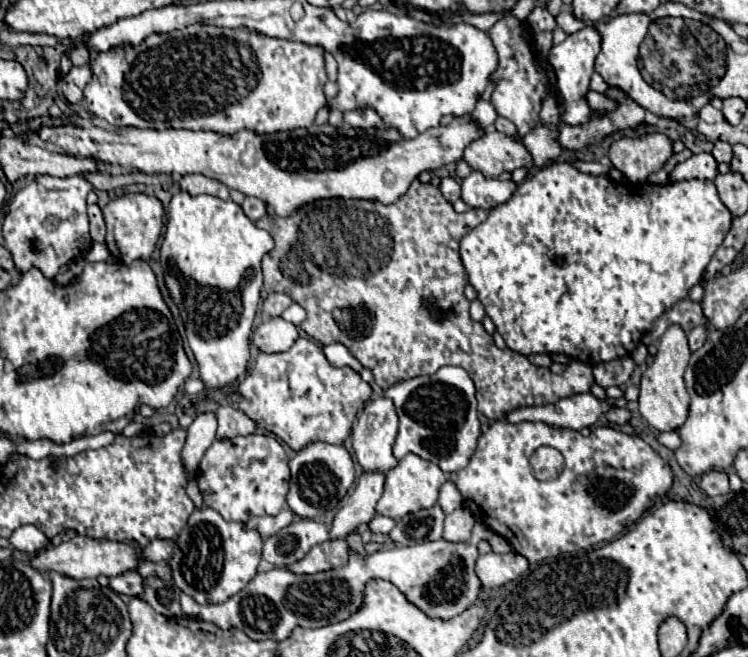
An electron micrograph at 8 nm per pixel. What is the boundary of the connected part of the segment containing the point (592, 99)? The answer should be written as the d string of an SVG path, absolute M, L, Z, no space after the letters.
M588 91L586 99L588 99L590 107L592 107L598 115L606 115L606 113L616 111L616 101L614 101L614 99L608 99L608 97L606 97L606 95L602 95L602 93Z

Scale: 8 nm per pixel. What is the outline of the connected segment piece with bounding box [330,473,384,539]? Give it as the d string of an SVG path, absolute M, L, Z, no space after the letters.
M362 473L354 493L348 497L348 503L340 507L330 527L330 539L346 539L358 525L368 523L374 517L374 507L382 497L384 475L382 473Z

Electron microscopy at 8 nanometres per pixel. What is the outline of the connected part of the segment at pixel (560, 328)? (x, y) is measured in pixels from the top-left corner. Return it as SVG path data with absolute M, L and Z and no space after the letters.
M566 161L550 163L548 167L538 169L532 177L526 177L512 199L494 207L480 227L474 227L464 239L460 241L460 257L472 287L478 291L478 299L482 301L488 317L494 321L500 335L506 339L508 347L520 355L550 355L550 353L564 353L572 359L596 365L600 361L612 361L620 357L632 355L632 351L642 341L642 335L652 327L652 321L658 319L668 307L676 301L686 299L692 285L702 281L704 269L710 263L716 249L722 245L726 231L730 229L732 213L718 197L714 181L708 179L688 179L676 181L670 185L654 185L654 183L618 183L610 177L594 177L578 171L574 165Z

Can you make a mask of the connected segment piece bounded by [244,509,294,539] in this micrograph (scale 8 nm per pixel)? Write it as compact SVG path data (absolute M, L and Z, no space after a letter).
M282 509L276 517L252 517L248 523L244 523L244 527L258 529L260 537L268 539L276 535L280 529L284 529L286 525L290 525L292 519L294 519L294 513L290 509Z

